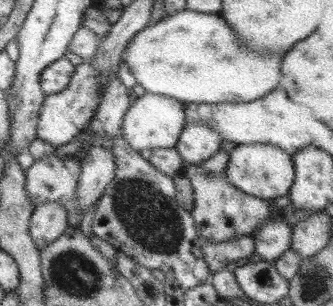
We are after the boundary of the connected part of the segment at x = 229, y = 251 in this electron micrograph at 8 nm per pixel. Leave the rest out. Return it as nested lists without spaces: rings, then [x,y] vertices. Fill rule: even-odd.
[[[252,235],[240,236],[221,242],[207,242],[203,239],[201,250],[211,273],[224,267],[232,267],[238,259],[255,258],[255,239]]]

